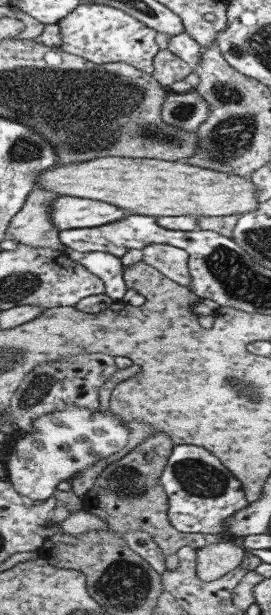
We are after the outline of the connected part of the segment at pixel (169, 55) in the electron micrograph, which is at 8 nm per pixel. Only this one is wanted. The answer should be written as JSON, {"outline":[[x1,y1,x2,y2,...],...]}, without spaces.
{"outline":[[168,49,159,50,156,53,153,65,154,70,151,75,166,88,184,80,194,69]]}

